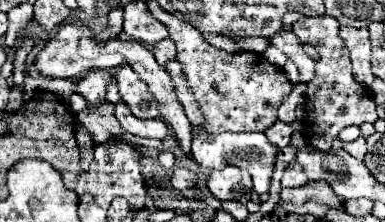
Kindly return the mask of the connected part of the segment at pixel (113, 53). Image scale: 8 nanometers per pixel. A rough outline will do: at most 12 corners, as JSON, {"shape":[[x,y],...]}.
{"shape":[[73,18],[37,54],[41,74],[133,66],[185,154],[191,124],[167,70],[141,42],[99,42]]}

